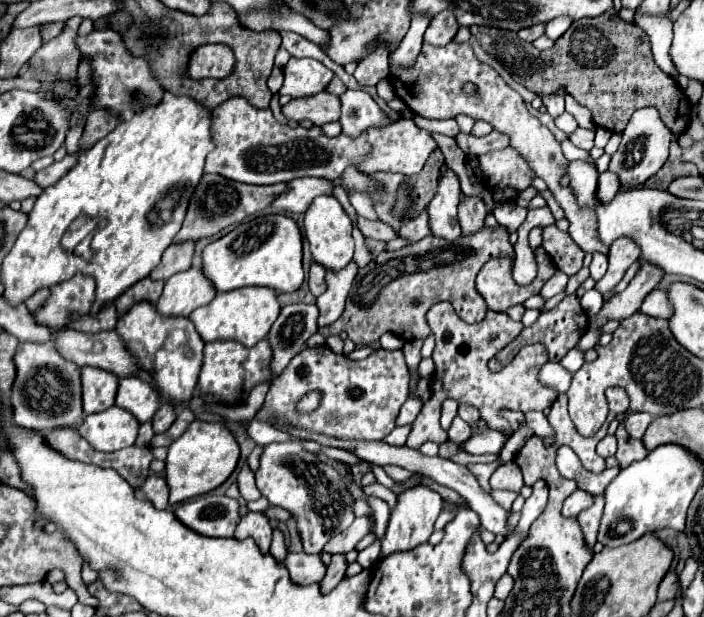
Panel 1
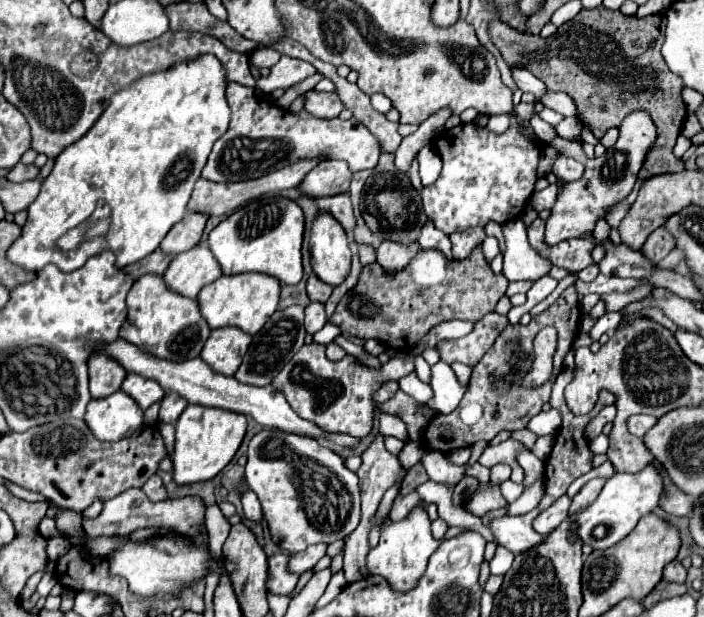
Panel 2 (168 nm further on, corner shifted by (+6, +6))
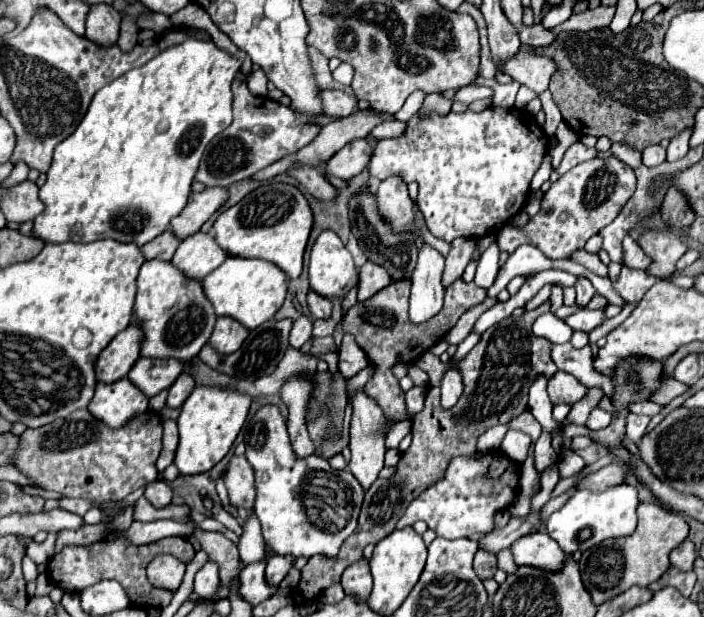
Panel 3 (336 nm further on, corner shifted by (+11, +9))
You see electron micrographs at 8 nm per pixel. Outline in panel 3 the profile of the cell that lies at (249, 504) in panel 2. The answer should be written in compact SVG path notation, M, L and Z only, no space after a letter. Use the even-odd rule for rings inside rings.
M253 512L245 518L243 534L239 538L239 554L243 564L251 564L265 558L265 542L261 538L261 524L257 522L257 516Z

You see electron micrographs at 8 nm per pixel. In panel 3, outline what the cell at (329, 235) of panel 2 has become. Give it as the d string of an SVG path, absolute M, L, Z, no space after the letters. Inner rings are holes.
M323 230L311 248L309 282L317 294L327 298L345 296L357 282L353 258L333 230Z

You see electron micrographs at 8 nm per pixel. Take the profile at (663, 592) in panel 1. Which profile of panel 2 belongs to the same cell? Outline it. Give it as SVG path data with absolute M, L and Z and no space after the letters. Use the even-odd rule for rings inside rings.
M680 559L670 561L664 567L664 581L674 581L674 583L684 583L686 581L686 567L680 563Z

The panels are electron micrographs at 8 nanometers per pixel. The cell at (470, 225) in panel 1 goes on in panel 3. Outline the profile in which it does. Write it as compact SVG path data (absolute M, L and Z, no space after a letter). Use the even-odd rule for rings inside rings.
M455 238L451 242L451 250L447 254L445 272L443 272L443 286L449 286L457 278L461 278L465 266L471 260L473 250L475 250L475 242L471 238Z

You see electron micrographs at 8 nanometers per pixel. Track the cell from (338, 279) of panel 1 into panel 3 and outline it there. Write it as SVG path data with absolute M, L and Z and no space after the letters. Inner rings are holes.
M297 318L297 322L293 322L293 330L289 336L289 344L293 348L301 348L313 332L313 320L311 318Z

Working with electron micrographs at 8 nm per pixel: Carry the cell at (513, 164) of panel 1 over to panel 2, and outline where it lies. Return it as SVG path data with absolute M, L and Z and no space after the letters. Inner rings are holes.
M460 123L456 129L440 131L434 137L434 149L442 159L442 175L430 187L422 191L422 205L428 219L446 235L464 231L468 227L484 227L488 221L508 223L522 215L528 205L528 199L534 193L534 183L538 181L538 159L542 155L542 145L530 141L518 127L508 127L504 133L492 133L488 127L476 123Z

